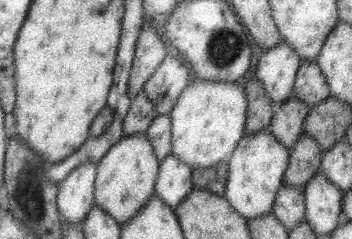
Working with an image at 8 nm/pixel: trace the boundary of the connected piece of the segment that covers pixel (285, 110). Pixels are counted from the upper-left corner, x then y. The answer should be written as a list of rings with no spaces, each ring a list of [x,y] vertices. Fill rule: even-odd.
[[[295,96],[275,106],[268,130],[286,150],[292,148],[298,135],[303,132],[303,118],[308,111],[309,106]]]

